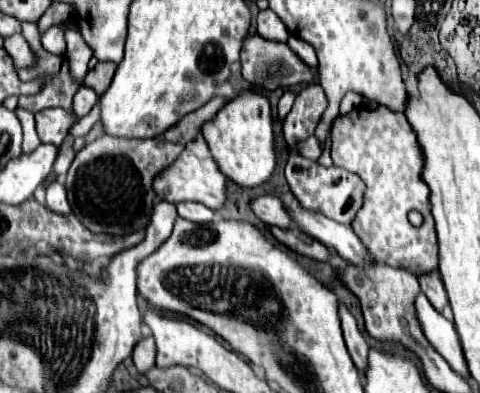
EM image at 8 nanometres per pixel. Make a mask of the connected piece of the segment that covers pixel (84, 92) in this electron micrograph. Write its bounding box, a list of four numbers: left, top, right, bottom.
[74,86,98,118]

